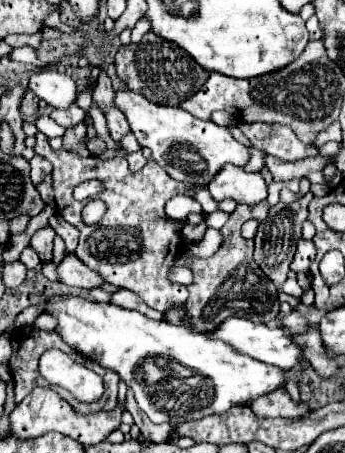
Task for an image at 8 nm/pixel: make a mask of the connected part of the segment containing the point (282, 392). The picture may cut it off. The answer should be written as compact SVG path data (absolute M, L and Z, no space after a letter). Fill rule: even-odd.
M285 388L273 390L271 394L263 394L263 398L251 402L249 406L251 406L253 414L261 416L261 418L275 418L275 416L301 418L311 412L305 404L295 404Z

